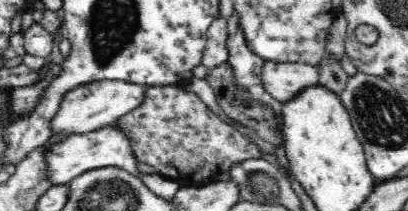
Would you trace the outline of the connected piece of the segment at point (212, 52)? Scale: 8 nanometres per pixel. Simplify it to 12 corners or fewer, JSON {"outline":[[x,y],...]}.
{"outline":[[227,19],[208,28],[203,65],[228,62]]}

